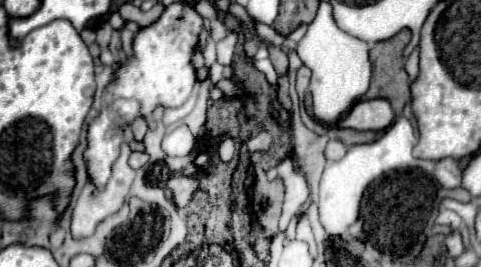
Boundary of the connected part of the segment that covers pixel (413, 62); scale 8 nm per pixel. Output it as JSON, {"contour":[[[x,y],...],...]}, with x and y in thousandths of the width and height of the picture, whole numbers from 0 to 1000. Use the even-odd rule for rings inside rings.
{"contour":[[[871,176],[863,180],[861,191],[842,228],[842,262],[850,281],[852,300],[861,300],[871,273]]]}

